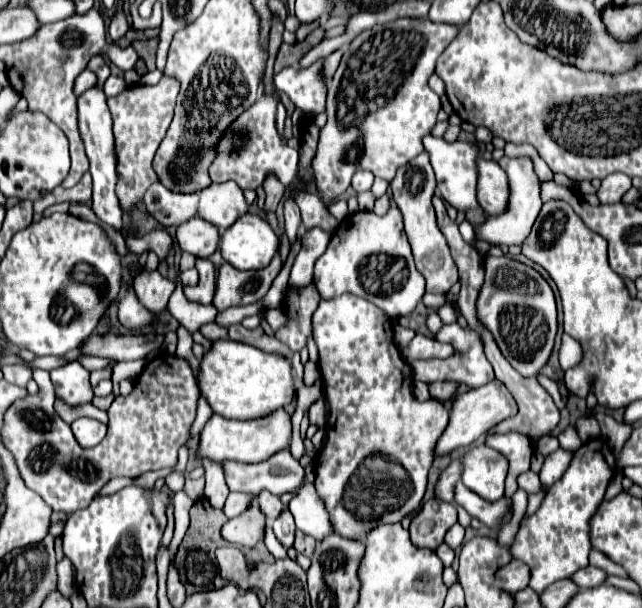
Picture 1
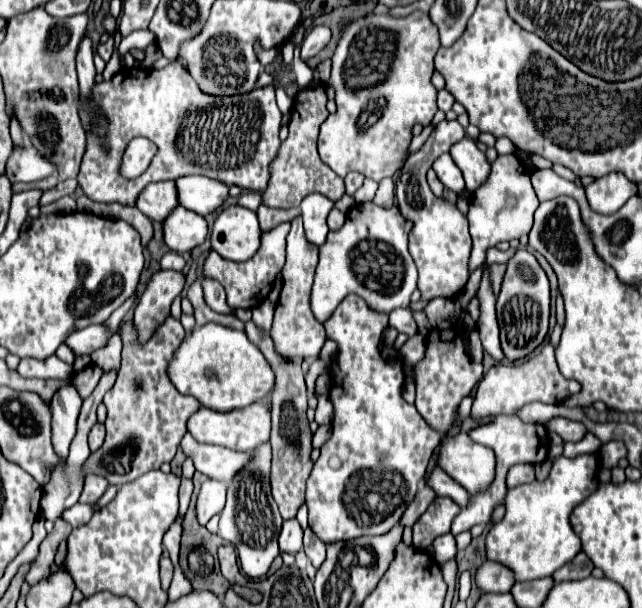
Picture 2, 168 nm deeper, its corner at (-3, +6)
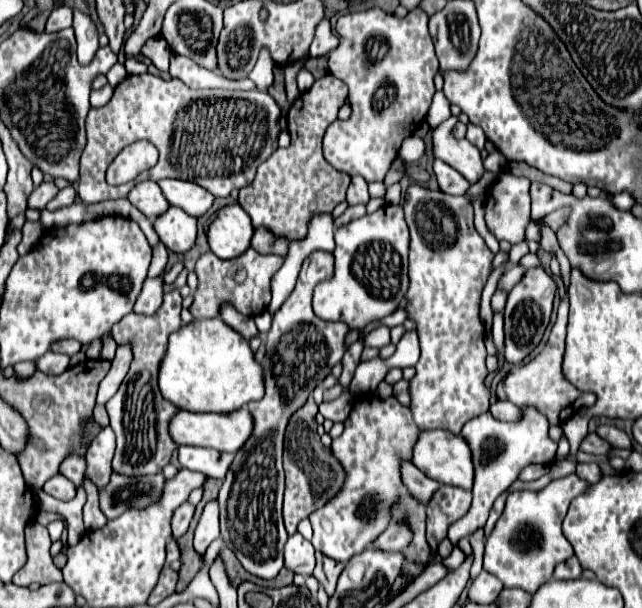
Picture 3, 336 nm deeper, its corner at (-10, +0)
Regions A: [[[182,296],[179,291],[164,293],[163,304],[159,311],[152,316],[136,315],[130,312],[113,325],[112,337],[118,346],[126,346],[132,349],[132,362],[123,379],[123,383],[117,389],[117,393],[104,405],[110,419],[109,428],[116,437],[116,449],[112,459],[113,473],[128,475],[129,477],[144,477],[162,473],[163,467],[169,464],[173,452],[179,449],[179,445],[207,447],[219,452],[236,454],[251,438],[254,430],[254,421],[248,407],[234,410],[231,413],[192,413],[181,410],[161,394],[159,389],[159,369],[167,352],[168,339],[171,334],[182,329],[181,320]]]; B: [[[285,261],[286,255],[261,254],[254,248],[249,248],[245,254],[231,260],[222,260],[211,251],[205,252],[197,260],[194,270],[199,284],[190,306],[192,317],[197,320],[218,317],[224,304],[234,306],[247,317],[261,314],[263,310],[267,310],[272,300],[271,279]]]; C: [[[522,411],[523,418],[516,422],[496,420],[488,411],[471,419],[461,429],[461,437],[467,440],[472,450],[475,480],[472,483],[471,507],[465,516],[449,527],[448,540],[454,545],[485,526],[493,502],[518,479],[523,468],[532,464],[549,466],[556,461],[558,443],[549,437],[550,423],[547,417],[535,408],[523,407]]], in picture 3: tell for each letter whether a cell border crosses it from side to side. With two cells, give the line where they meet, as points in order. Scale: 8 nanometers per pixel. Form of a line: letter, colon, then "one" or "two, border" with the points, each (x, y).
A: two, border (180, 409), (167, 425), (167, 431), (170, 436), (180, 444)
B: one
C: one

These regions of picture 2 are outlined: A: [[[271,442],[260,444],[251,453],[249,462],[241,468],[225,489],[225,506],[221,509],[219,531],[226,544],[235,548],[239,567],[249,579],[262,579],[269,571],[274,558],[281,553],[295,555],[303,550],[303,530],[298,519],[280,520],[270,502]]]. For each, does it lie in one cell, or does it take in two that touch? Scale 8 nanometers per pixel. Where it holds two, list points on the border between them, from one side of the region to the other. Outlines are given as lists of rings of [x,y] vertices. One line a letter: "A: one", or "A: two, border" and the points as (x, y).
A: two, border (285, 521), (280, 528), (277, 538), (278, 549), (281, 552)

